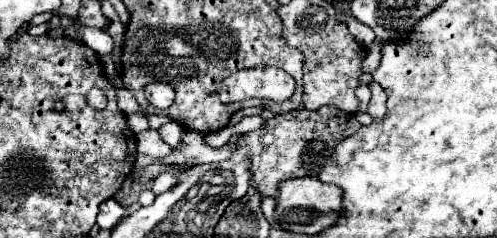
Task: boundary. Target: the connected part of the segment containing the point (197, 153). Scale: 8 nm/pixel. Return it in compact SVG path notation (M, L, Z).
M185 131L181 145L177 149L173 149L173 153L169 157L155 161L145 171L133 173L131 177L145 183L149 179L155 179L155 175L167 167L183 167L189 163L219 163L219 161L229 159L231 153L235 153L235 147L237 147L237 143L227 143L221 149L211 149L209 145L205 145L203 135L199 135L195 131Z

